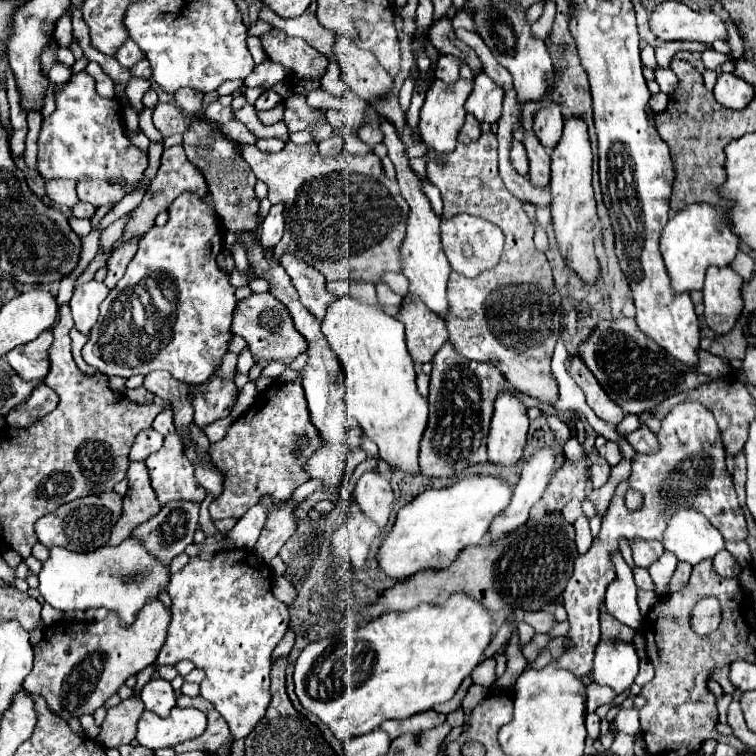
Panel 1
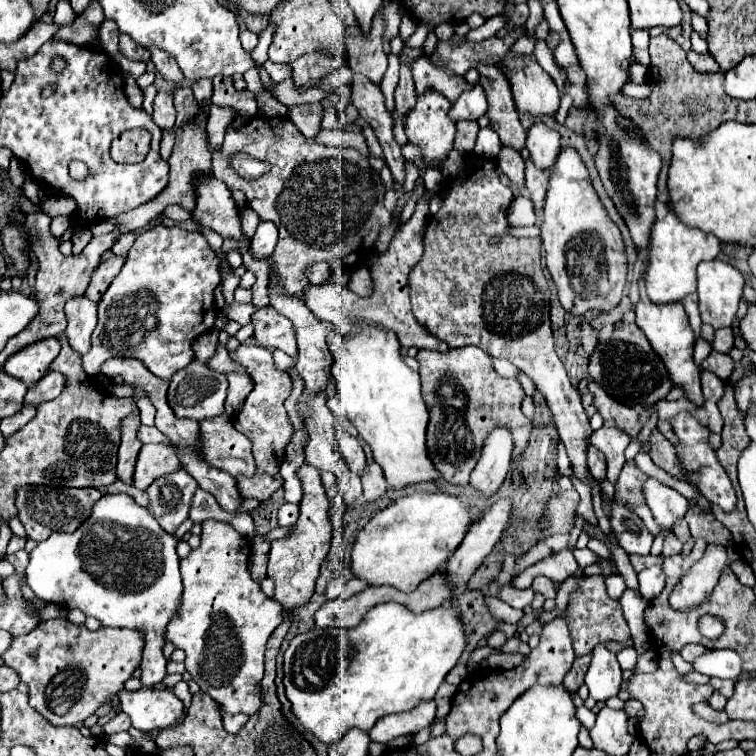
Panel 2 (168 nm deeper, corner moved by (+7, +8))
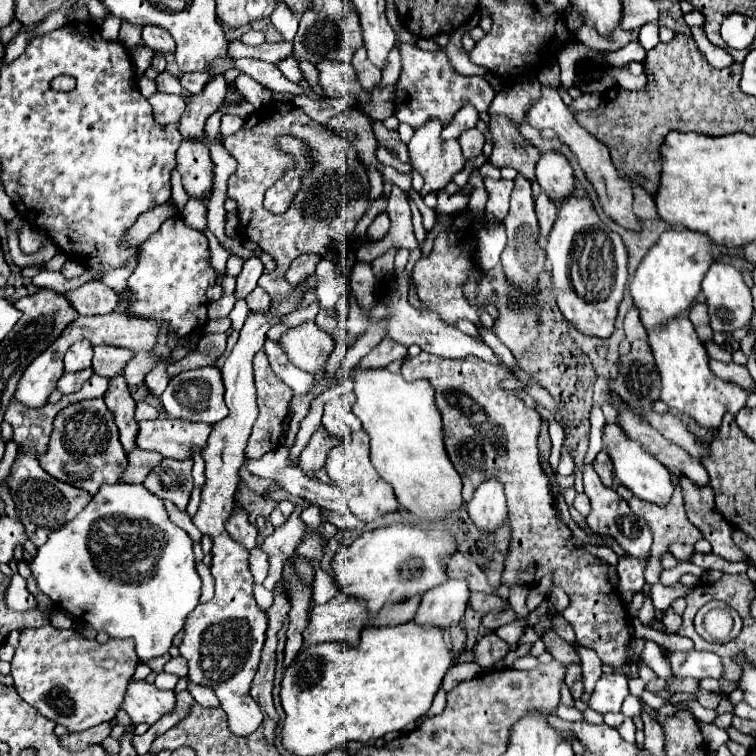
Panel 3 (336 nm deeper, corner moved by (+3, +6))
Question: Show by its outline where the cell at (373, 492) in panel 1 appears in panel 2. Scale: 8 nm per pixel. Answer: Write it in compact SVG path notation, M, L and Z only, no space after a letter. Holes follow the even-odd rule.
M337 422L335 424L335 432L337 432L337 440L339 440L339 446L341 446L341 454L343 454L343 459L347 462L349 470L357 476L363 474L363 470L367 468L367 462L365 462L365 452L359 444L357 438L349 436L343 426Z

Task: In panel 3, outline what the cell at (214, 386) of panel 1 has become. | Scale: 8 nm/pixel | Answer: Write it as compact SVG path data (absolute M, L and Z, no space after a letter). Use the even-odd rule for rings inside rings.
M205 366L205 368L195 368L195 370L181 372L173 380L169 380L165 392L161 394L161 402L163 402L163 408L165 408L169 418L215 424L229 414L229 410L225 406L225 400L223 400L223 392L225 392L225 388L223 388L221 372L213 366Z

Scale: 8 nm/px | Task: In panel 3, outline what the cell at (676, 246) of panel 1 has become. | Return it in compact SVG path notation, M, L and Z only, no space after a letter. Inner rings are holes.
M691 230L663 232L659 242L637 266L635 278L629 284L633 306L639 310L639 318L645 330L665 326L671 318L685 314L701 292L701 280L711 264L711 240L707 234Z

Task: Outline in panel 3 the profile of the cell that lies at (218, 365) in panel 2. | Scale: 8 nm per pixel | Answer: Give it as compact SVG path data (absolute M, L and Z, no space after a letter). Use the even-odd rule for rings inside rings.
M203 334L195 352L191 352L185 358L181 358L179 362L167 366L169 368L169 372L167 372L169 378L173 378L175 374L181 374L183 370L211 366L217 358L224 354L227 346L227 338L227 334Z

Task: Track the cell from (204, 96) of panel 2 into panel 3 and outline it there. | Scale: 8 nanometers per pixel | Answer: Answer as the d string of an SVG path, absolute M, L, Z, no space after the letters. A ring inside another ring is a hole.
M189 72L189 74L183 74L183 76L179 78L179 82L181 82L181 86L183 86L185 90L189 90L191 94L199 94L199 92L203 90L203 86L207 84L209 78L211 78L211 76L209 76L207 72Z

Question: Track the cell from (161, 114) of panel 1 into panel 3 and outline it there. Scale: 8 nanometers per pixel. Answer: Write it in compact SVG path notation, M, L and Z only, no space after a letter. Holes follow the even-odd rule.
M155 92L149 98L149 104L153 106L153 118L159 120L159 124L175 124L179 122L183 110L185 110L185 102L181 96L175 94L165 94L165 92Z

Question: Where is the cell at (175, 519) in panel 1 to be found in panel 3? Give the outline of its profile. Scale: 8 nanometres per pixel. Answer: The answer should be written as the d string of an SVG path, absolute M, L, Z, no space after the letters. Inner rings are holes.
M163 458L145 478L145 488L151 490L159 498L169 498L175 502L177 508L185 510L189 502L189 494L193 490L193 476L191 476L193 460L183 458L183 460L173 460L173 458Z

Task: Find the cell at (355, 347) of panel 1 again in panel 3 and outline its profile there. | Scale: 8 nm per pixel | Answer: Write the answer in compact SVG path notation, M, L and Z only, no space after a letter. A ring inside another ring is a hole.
M385 368L381 370L363 370L355 372L351 370L349 376L355 378L355 394L357 402L353 406L355 416L361 420L363 430L371 438L371 462L379 476L393 486L397 502L413 512L415 516L427 520L427 522L437 522L445 520L447 516L455 514L459 508L463 508L463 498L461 498L461 476L451 464L447 452L445 452L445 442L443 442L443 422L441 414L435 406L435 390L427 380L415 380L415 382L405 382L399 374L391 374Z

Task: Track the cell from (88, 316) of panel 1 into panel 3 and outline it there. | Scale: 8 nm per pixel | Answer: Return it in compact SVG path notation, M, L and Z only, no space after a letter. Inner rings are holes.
M87 340L75 342L65 354L65 372L79 372L91 368L91 358L93 358L93 346L87 344Z

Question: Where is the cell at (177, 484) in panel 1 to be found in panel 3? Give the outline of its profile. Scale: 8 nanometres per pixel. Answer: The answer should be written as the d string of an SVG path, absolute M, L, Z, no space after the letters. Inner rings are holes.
M135 448L133 452L127 454L127 466L125 466L125 472L121 474L121 482L141 484L147 472L151 472L151 468L159 464L159 460L161 460L159 452L147 452L147 450Z

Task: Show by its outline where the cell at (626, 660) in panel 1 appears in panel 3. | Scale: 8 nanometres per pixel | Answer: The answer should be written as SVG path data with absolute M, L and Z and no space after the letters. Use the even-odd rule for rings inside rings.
M603 674L601 680L595 686L595 692L591 694L589 708L593 708L599 714L619 712L627 694L629 694L629 688L627 688L627 678L625 676Z

